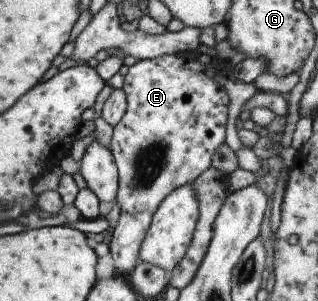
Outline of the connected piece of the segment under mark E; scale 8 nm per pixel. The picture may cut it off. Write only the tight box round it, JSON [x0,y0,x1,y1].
[108,51,229,280]

